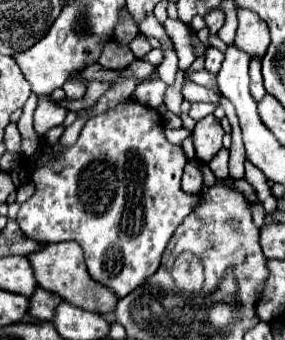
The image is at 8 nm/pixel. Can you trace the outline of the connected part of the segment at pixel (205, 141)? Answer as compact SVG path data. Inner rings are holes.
M208 115L196 123L192 137L194 137L198 159L202 163L210 163L210 159L222 149L224 129L220 127L220 121L214 115Z

